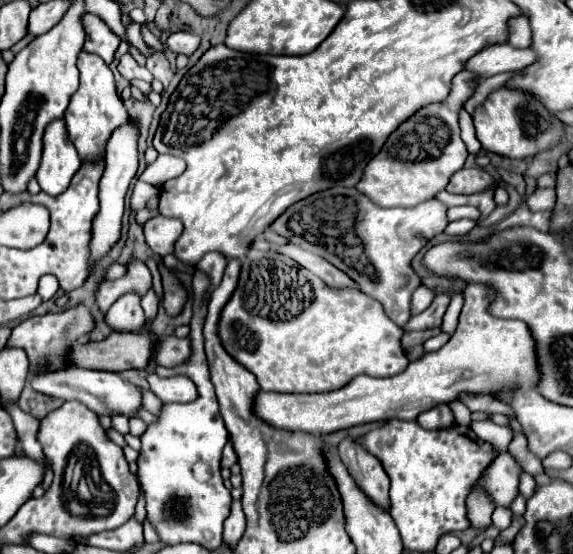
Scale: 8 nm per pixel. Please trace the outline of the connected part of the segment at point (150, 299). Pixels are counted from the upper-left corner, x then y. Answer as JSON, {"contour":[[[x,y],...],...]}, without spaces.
{"contour":[[[151,288],[141,299],[141,307],[146,318],[153,319],[158,311],[159,300],[154,289]]]}

